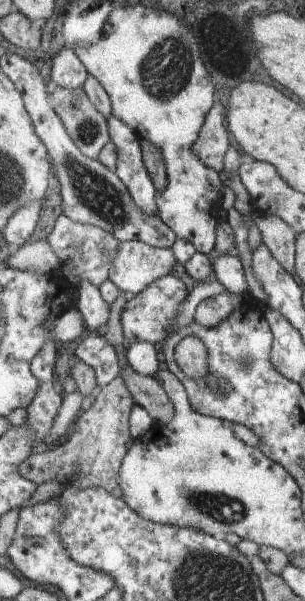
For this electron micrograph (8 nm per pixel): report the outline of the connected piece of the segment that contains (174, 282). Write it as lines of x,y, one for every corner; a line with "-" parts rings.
169,274
158,279
145,291
126,302
122,316
123,335
128,338
131,344
153,342
158,346
163,345
163,342
171,337
182,303
190,293
187,285
175,275

